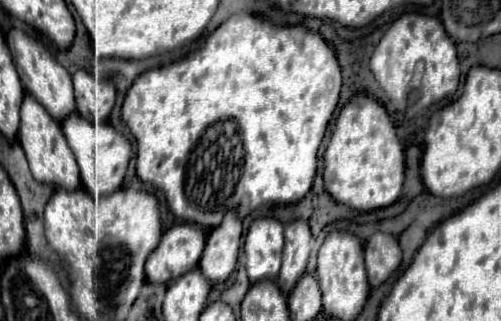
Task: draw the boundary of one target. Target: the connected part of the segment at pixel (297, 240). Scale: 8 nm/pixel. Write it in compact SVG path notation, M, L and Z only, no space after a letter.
M292 220L284 226L284 256L282 270L276 278L284 294L288 294L296 280L306 272L306 262L310 256L310 228L304 220Z

